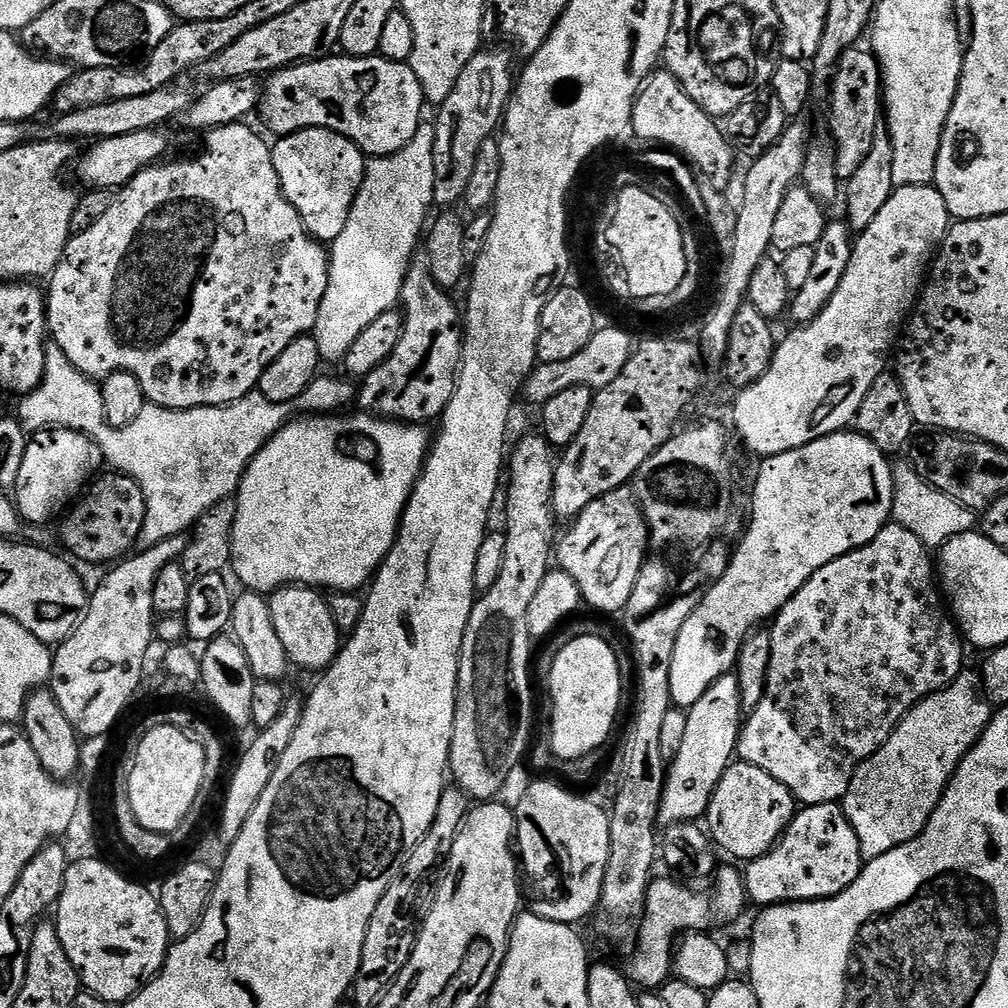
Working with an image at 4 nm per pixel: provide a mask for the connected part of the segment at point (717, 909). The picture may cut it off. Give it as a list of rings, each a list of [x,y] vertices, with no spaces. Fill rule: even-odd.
[[[721,867],[715,873],[716,880],[716,904],[712,901],[712,896],[708,892],[699,892],[696,888],[687,888],[679,879],[660,880],[653,879],[648,886],[648,893],[644,902],[643,915],[638,921],[638,927],[634,932],[634,943],[636,949],[632,952],[632,957],[628,960],[626,975],[633,985],[639,986],[644,990],[658,990],[663,984],[668,983],[674,972],[674,957],[678,947],[678,941],[685,934],[704,934],[709,931],[708,927],[717,920],[720,924],[732,924],[744,912],[744,907],[749,907],[748,891],[744,888],[744,873],[739,867]]]

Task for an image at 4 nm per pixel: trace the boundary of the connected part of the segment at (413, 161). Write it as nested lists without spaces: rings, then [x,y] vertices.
[[[421,123],[414,138],[402,151],[404,164],[390,164],[394,162],[381,162],[376,158],[367,161],[364,181],[358,190],[358,198],[350,210],[346,230],[342,230],[342,234],[338,234],[338,238],[330,244],[326,298],[322,298],[322,306],[318,310],[318,322],[314,329],[321,350],[328,348],[343,350],[354,346],[358,334],[362,334],[362,330],[366,330],[366,326],[370,326],[370,322],[374,322],[378,314],[391,312],[399,305],[404,275],[408,273],[408,266],[417,251],[416,243],[419,240],[421,243],[422,233],[429,223],[428,211],[434,208],[435,133],[435,123]]]

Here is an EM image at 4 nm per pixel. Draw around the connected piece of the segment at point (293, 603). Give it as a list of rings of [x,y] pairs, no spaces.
[[[289,586],[276,589],[267,597],[270,618],[274,618],[274,630],[289,661],[295,667],[297,664],[300,668],[309,668],[316,673],[331,666],[342,647],[342,635],[336,625],[336,616],[331,606],[320,596],[323,595],[311,586]]]

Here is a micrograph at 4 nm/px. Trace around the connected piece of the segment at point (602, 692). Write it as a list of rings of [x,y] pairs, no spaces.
[[[580,636],[556,656],[548,676],[552,691],[552,756],[557,760],[582,758],[601,751],[620,712],[620,660],[600,636]]]

